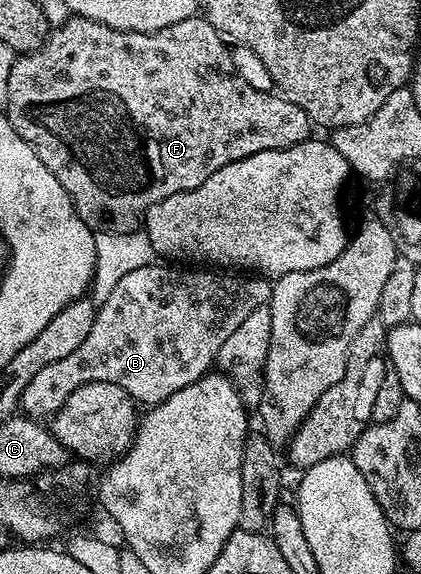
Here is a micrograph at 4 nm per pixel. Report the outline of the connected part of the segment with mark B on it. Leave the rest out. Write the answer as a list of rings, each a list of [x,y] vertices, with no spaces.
[[[154,263],[147,267],[139,267],[139,271],[131,271],[125,278],[119,279],[115,291],[111,291],[111,295],[107,295],[107,303],[97,305],[95,323],[91,326],[87,339],[83,339],[83,343],[79,343],[79,347],[75,347],[75,351],[71,351],[71,355],[66,355],[64,359],[58,359],[56,363],[43,367],[43,371],[38,371],[35,379],[31,379],[31,383],[27,383],[27,387],[23,387],[23,395],[21,396],[21,404],[19,406],[20,412],[24,416],[34,419],[52,418],[53,414],[59,411],[59,407],[63,407],[63,403],[67,403],[67,395],[71,395],[71,391],[96,381],[99,383],[115,383],[115,387],[123,387],[123,391],[130,393],[134,401],[145,407],[157,405],[163,399],[175,395],[175,391],[183,391],[183,387],[195,383],[200,377],[204,377],[206,373],[214,368],[219,355],[219,347],[223,347],[223,343],[227,343],[229,336],[239,328],[239,323],[243,323],[243,319],[247,319],[247,315],[251,315],[251,311],[268,305],[269,298],[273,295],[273,286],[264,276],[237,275],[241,277],[232,277],[229,273],[232,272],[210,271],[205,267],[174,267],[169,263]]]

